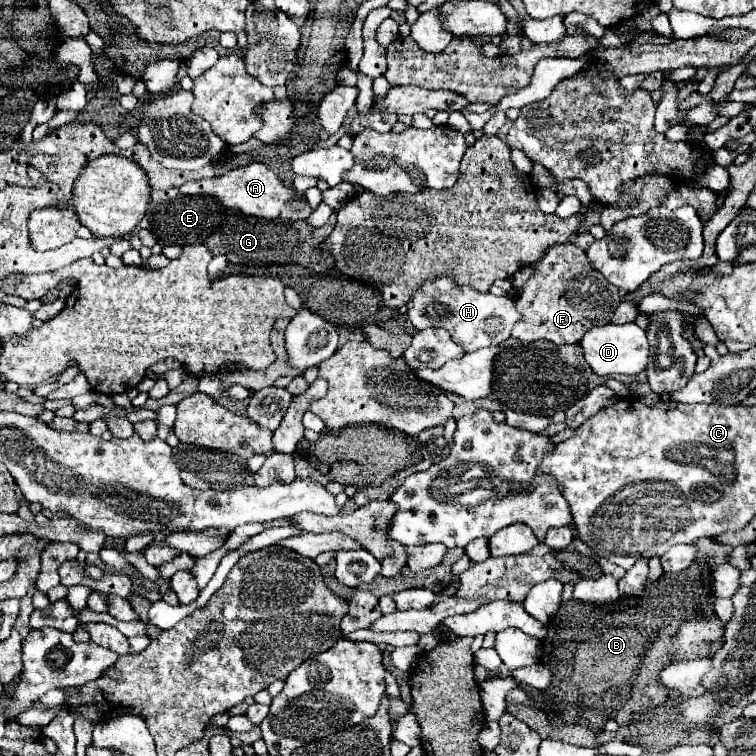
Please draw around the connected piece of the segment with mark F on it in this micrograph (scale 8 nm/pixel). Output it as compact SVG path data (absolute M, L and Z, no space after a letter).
M574 244L552 246L546 250L544 258L534 264L534 270L534 276L516 298L522 320L512 330L514 338L522 342L544 338L554 344L576 344L590 328L612 322L612 314L620 304L620 292L590 266L582 248Z

